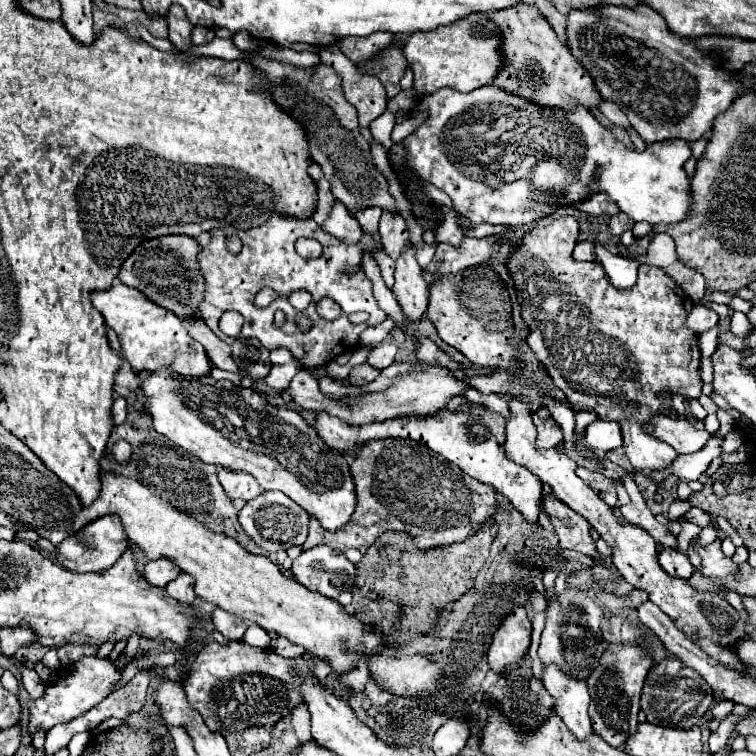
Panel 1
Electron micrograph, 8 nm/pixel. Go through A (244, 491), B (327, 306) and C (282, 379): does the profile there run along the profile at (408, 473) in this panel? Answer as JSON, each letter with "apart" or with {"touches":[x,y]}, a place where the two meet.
{"A":"apart","B":"apart","C":"apart"}

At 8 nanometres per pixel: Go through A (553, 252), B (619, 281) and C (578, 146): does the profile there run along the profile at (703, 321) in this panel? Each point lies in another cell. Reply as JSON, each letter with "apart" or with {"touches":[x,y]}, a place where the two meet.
{"A":{"touches":[685,321]},"B":"apart","C":"apart"}

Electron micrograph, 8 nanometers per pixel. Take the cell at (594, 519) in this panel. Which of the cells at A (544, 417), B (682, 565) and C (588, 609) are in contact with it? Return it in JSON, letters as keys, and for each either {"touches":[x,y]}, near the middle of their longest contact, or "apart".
{"A":{"touches":[536,434]},"B":{"touches":[667,572]},"C":"apart"}

